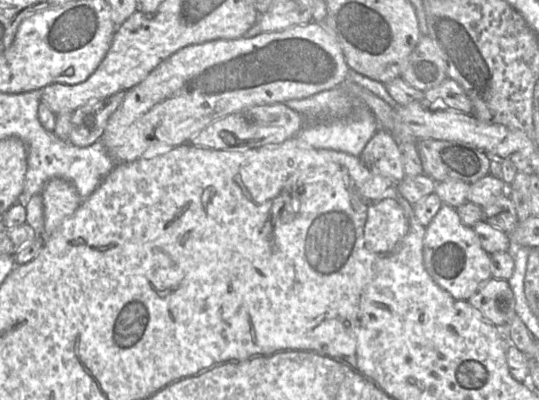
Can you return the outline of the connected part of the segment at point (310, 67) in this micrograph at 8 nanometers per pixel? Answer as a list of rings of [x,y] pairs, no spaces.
[[[311,21],[283,31],[262,32],[251,38],[218,39],[189,45],[157,66],[126,95],[110,116],[101,141],[115,163],[150,158],[166,148],[189,144],[189,140],[211,123],[245,108],[304,99],[348,81],[350,67],[334,36]]]

